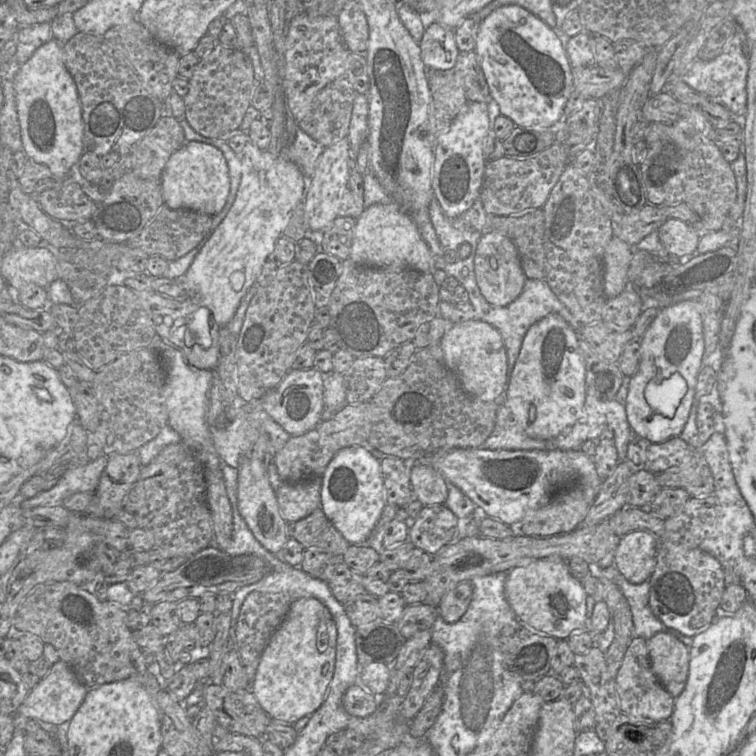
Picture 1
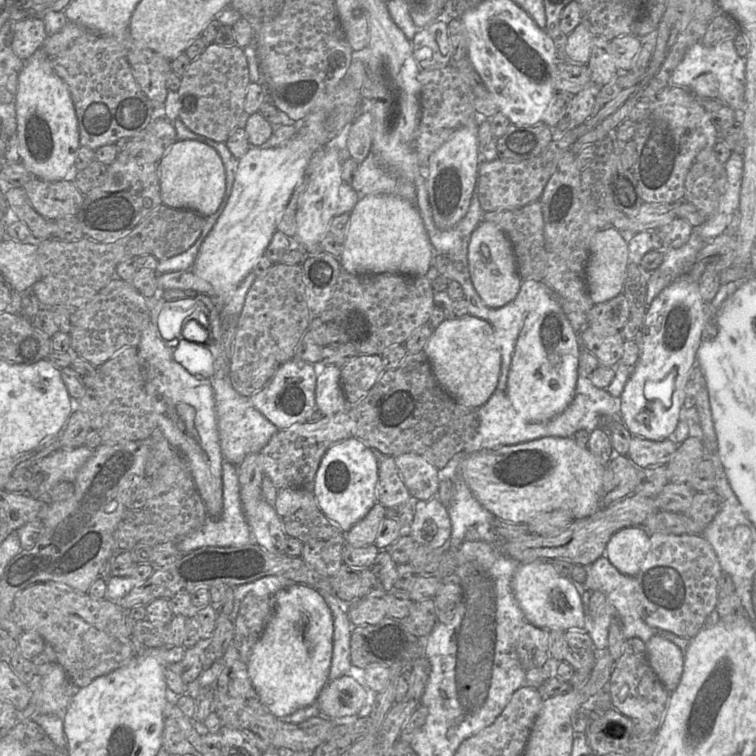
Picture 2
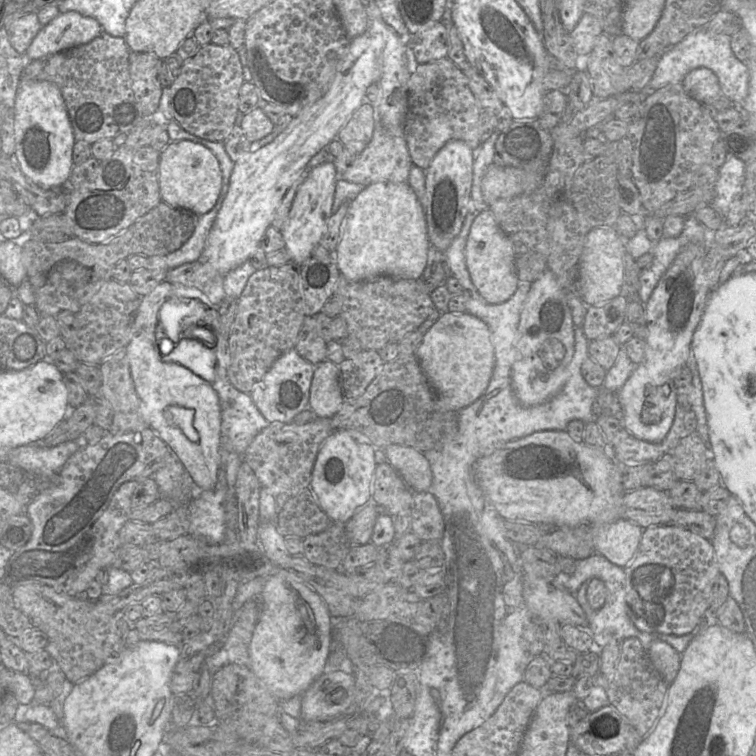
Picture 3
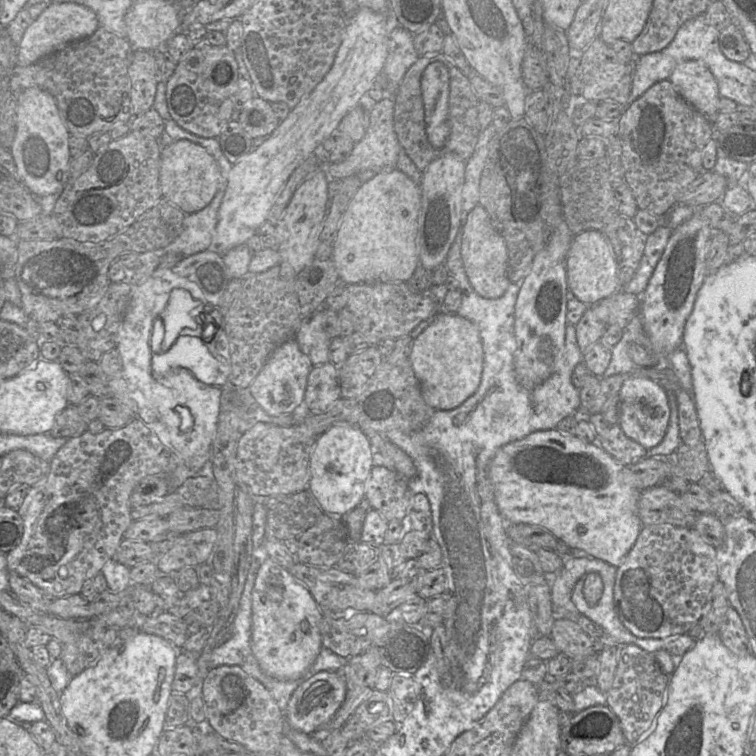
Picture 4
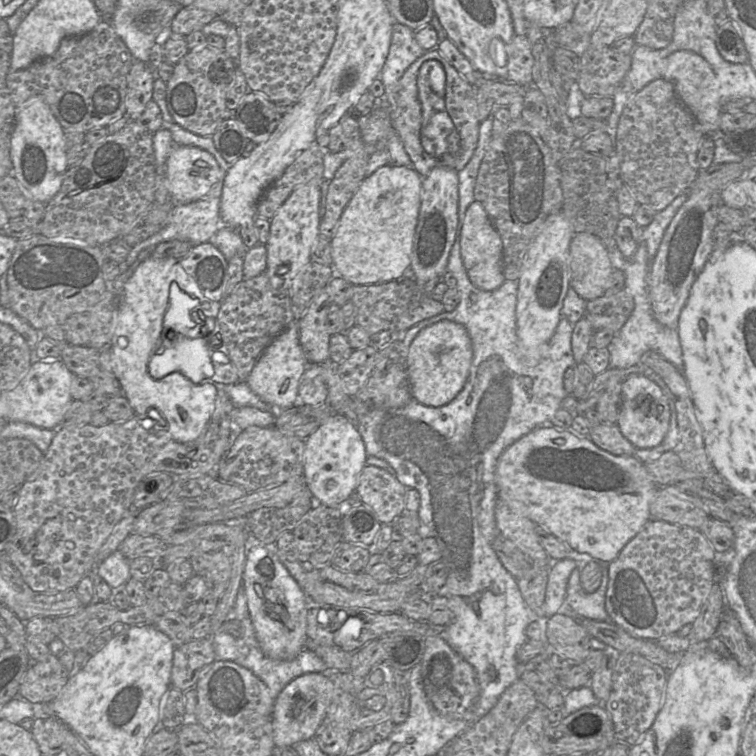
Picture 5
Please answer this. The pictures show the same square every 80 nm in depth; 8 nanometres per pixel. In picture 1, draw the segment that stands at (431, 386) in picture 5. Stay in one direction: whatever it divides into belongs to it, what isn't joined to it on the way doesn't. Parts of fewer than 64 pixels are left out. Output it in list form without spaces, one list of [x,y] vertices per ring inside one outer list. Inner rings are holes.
[[[471,319],[450,324],[440,340],[443,361],[457,377],[460,386],[470,396],[485,402],[504,397],[507,383],[507,354],[498,330],[489,323]]]

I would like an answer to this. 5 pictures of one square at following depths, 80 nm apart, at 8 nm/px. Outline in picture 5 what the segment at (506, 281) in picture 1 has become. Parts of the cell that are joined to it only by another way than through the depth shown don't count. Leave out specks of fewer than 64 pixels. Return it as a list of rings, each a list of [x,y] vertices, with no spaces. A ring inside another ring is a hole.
[[[473,201],[465,213],[461,232],[461,256],[472,284],[484,291],[494,291],[505,281],[503,275],[503,244],[484,207]]]

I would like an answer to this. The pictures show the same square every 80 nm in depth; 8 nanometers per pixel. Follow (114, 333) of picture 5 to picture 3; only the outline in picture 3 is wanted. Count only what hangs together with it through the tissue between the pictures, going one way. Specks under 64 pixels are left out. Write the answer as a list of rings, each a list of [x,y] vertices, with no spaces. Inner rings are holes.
[[[167,280],[141,297],[125,350],[144,422],[178,455],[197,491],[213,490],[218,481],[220,467],[221,411],[218,394],[212,383],[200,378],[188,368],[165,361],[156,336],[161,306],[169,298],[183,297],[208,302],[207,295],[201,290]]]

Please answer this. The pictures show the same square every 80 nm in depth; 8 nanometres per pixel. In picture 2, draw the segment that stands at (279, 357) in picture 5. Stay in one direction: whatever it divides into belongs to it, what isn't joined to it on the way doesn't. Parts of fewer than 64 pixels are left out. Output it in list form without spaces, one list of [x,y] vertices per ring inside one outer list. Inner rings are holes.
[[[293,357],[284,362],[267,385],[250,396],[250,400],[279,430],[286,429],[295,423],[307,422],[312,412],[318,410],[315,400],[318,370],[318,365]]]

